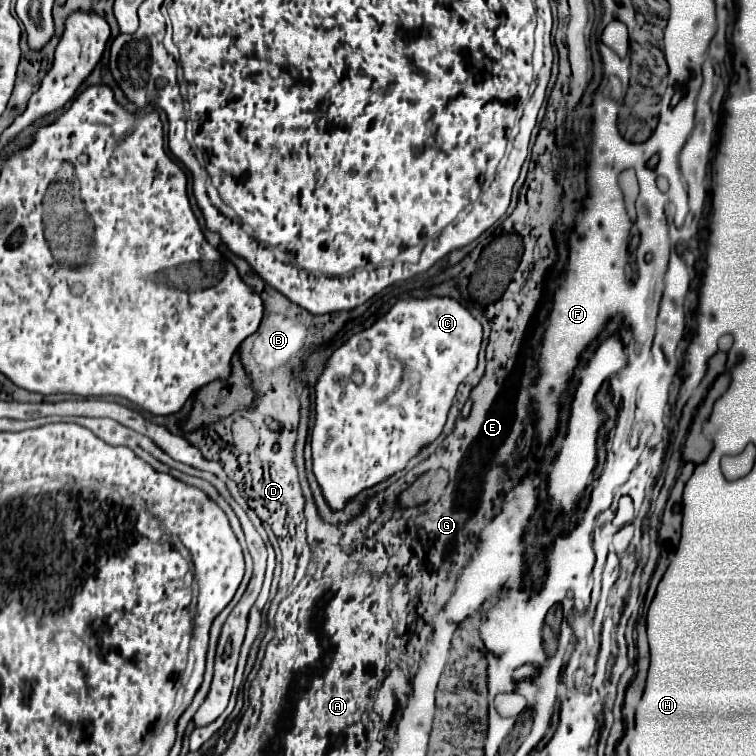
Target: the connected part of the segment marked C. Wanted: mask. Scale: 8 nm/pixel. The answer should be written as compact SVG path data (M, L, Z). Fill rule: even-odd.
M447 296L411 300L405 298L395 302L387 314L375 320L373 326L353 334L327 358L327 364L315 384L315 424L311 432L311 454L313 474L321 486L325 502L333 512L341 512L343 506L359 492L369 490L401 472L411 458L415 458L425 446L441 436L459 384L477 368L481 342L481 322L457 300ZM381 356L395 356L399 360L390 360L390 367L388 364L387 368L379 366L377 377L377 360ZM400 360L405 360L405 364L411 364L411 368L421 374L419 388L413 396L408 396L410 383L404 381L404 365ZM375 384L385 402L375 400Z

